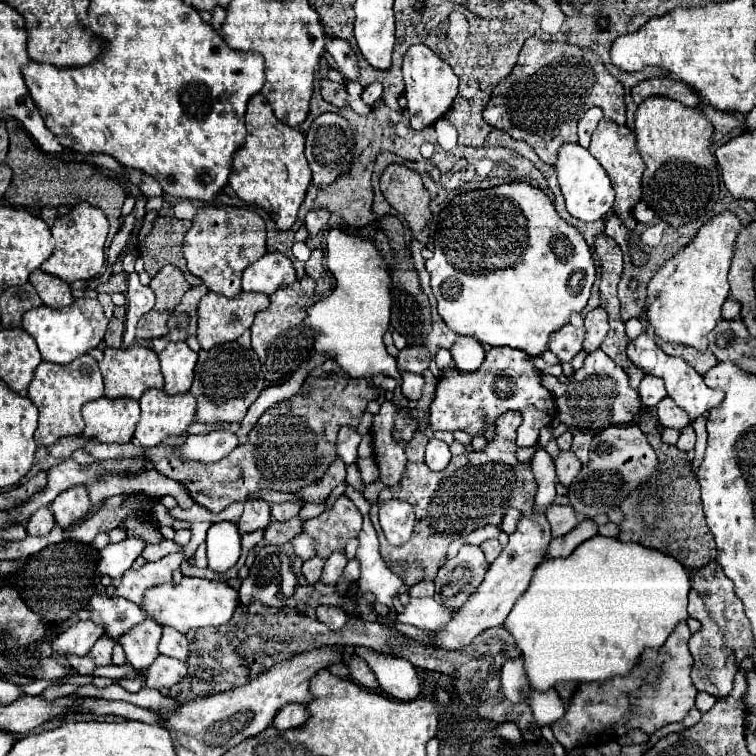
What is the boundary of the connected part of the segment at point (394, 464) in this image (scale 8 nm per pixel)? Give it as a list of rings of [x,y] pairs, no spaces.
[[[384,401],[378,415],[374,415],[372,425],[372,439],[374,439],[374,459],[380,469],[380,479],[364,489],[364,497],[368,501],[374,501],[384,487],[398,485],[404,467],[406,467],[406,455],[404,447],[406,443],[396,443],[392,437],[394,429],[394,417],[400,409],[392,407],[390,401]]]

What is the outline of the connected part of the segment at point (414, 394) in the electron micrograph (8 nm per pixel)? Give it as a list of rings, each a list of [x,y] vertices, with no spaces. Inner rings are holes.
[[[402,373],[402,395],[410,401],[418,401],[420,399],[420,391],[422,391],[424,379],[422,375],[414,375],[414,373]]]

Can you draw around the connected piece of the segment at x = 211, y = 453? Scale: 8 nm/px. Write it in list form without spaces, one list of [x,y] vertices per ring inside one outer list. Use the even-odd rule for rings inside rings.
[[[216,429],[204,435],[188,435],[186,443],[178,449],[184,459],[214,463],[238,447],[238,435],[226,429]]]

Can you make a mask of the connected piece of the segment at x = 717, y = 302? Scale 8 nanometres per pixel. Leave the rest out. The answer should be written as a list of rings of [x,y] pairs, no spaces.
[[[718,213],[706,225],[702,225],[692,243],[682,247],[670,261],[666,261],[648,285],[648,323],[650,327],[670,343],[692,345],[696,349],[708,347],[708,333],[720,321],[720,309],[726,301],[728,269],[734,255],[734,241],[740,231],[740,219],[730,213]]]

